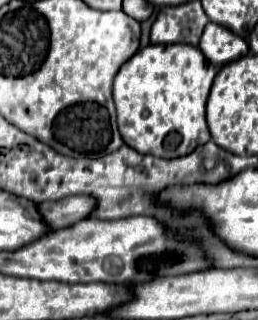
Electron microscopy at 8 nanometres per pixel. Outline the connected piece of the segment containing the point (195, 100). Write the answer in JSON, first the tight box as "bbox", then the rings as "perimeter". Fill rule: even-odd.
{"bbox":[113,43,217,159],"perimeter":[[[179,43],[179,45],[147,45],[139,49],[129,61],[121,65],[113,81],[117,125],[123,141],[131,149],[137,149],[139,153],[149,153],[165,159],[189,155],[199,145],[205,145],[211,139],[205,121],[205,103],[215,75],[217,67],[205,59],[199,47]]]}

